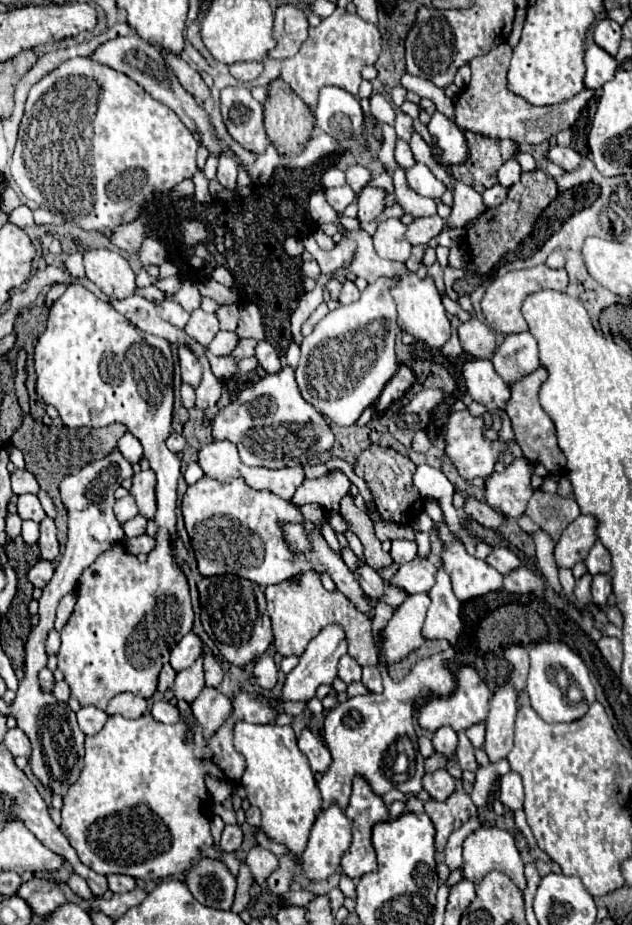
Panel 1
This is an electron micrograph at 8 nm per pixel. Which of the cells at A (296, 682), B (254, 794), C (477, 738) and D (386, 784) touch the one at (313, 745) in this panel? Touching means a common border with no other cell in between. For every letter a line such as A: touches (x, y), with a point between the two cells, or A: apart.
A: apart
B: touches (304, 755)
C: apart
D: touches (328, 751)

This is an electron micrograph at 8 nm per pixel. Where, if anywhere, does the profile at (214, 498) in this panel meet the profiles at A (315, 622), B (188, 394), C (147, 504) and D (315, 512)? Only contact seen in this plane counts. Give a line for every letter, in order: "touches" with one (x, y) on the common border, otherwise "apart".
A: touches (293, 577)
B: apart
C: apart
D: touches (308, 518)

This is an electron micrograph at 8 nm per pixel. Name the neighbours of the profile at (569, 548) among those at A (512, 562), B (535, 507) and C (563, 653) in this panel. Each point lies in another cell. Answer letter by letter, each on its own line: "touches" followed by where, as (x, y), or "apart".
A: apart
B: touches (566, 527)
C: apart

